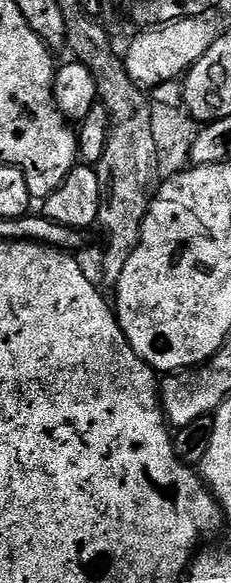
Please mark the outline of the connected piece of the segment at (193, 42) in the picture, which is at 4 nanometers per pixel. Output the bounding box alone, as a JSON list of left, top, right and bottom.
[123,17,215,88]

